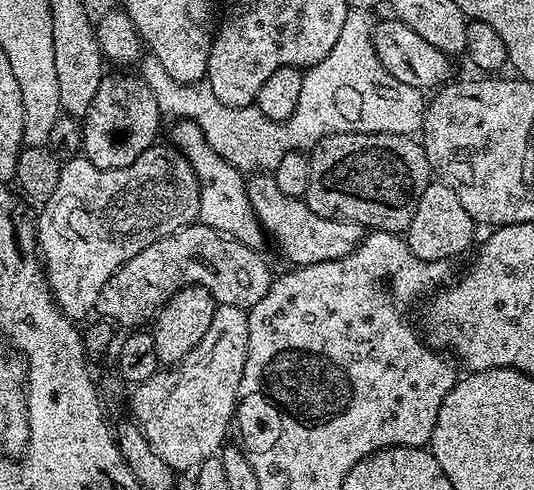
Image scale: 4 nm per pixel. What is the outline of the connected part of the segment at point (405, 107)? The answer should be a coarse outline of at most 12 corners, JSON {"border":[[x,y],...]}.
{"border":[[338,36],[285,122],[206,84],[143,73],[161,115],[196,122],[241,172],[328,134],[407,134],[426,98]]}

